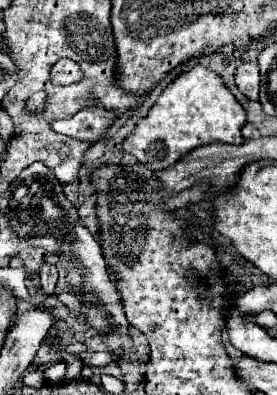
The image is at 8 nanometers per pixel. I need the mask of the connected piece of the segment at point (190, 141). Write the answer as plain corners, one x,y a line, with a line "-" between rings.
195,66
189,72
183,72
181,76
177,76
165,90
163,94
157,98
157,102
153,104
153,108
149,110
149,114
145,118
141,118
135,126
135,130
125,138
123,148
127,152
131,152
141,164
145,164
149,170
159,172
161,168
169,168
171,164
175,164
181,156
185,156
187,152
191,152
193,148
207,144
211,140
219,140
225,144
243,144
243,136
241,136
241,128
245,124
245,108
235,100
235,96
231,94
231,90
223,84
221,76
205,66

